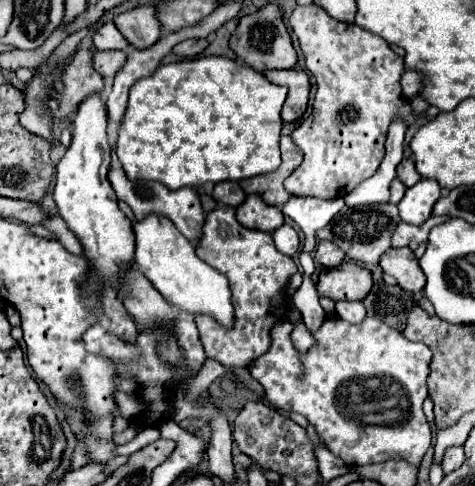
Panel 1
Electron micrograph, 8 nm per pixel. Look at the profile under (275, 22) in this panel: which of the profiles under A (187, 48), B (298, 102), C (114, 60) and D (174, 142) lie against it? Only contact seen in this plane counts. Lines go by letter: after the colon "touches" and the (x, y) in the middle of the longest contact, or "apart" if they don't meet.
A: apart
B: touches (279, 69)
C: apart
D: touches (248, 66)

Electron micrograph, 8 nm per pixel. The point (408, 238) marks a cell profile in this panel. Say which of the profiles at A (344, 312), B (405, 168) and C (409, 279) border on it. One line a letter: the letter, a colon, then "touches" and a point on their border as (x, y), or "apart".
A: apart
B: apart
C: touches (401, 247)

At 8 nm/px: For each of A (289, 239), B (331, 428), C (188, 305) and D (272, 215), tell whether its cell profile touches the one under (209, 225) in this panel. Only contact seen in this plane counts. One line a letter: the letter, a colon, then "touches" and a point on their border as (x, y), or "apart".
A: touches (277, 248)
B: touches (270, 342)
C: touches (228, 287)
D: touches (247, 227)

